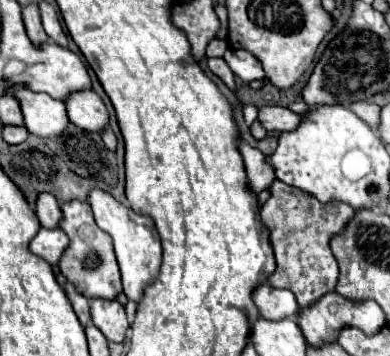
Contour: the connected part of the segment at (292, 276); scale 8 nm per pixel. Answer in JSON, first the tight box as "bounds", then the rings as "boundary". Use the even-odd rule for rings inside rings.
{"bounds":[261,181,355,307],"boundary":[[[277,181],[271,185],[271,199],[261,207],[263,223],[271,229],[271,245],[277,259],[277,269],[269,277],[269,283],[279,289],[289,289],[297,297],[301,307],[311,307],[321,295],[335,291],[339,279],[339,265],[331,253],[331,239],[343,231],[347,221],[355,215],[355,209],[345,203],[317,203],[305,191],[291,189]],[[297,217],[297,229],[295,219]]]}

